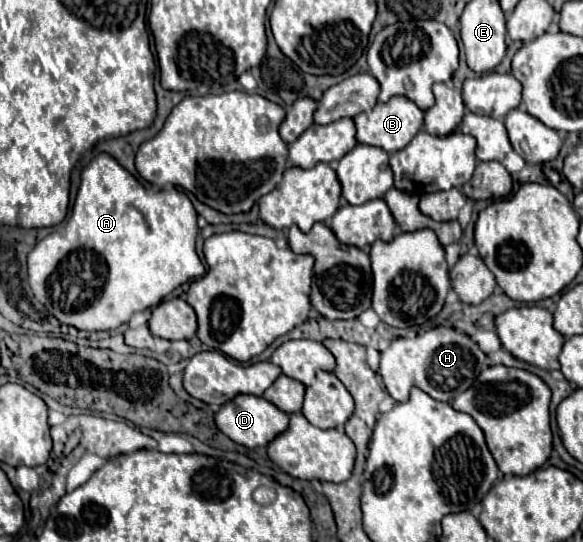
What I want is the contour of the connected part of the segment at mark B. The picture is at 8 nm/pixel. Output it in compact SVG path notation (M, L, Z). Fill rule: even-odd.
M392 97L388 103L378 103L370 113L360 113L354 117L356 123L356 139L364 145L374 145L380 149L386 149L388 153L404 149L414 135L424 127L424 113L406 97Z

